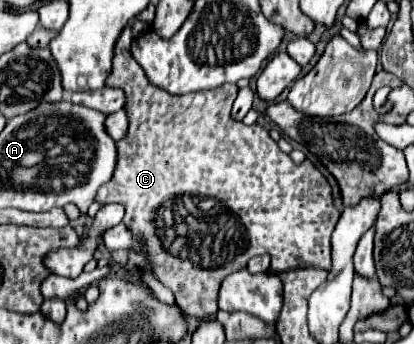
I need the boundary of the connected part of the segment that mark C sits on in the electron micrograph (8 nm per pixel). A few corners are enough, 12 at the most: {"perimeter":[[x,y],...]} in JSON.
{"perimeter":[[114,49],[128,135],[98,203],[192,319],[226,275],[330,271],[340,211],[312,161],[170,95]]}

